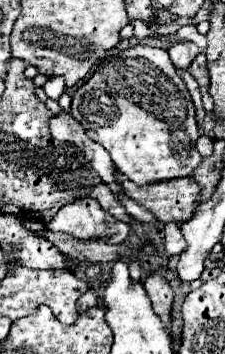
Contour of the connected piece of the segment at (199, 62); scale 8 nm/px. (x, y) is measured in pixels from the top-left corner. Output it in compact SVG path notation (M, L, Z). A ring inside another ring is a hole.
M199 53L193 61L193 65L187 69L199 83L199 89L201 89L201 95L207 93L209 89L209 73L207 73L207 61L205 61L205 53Z

